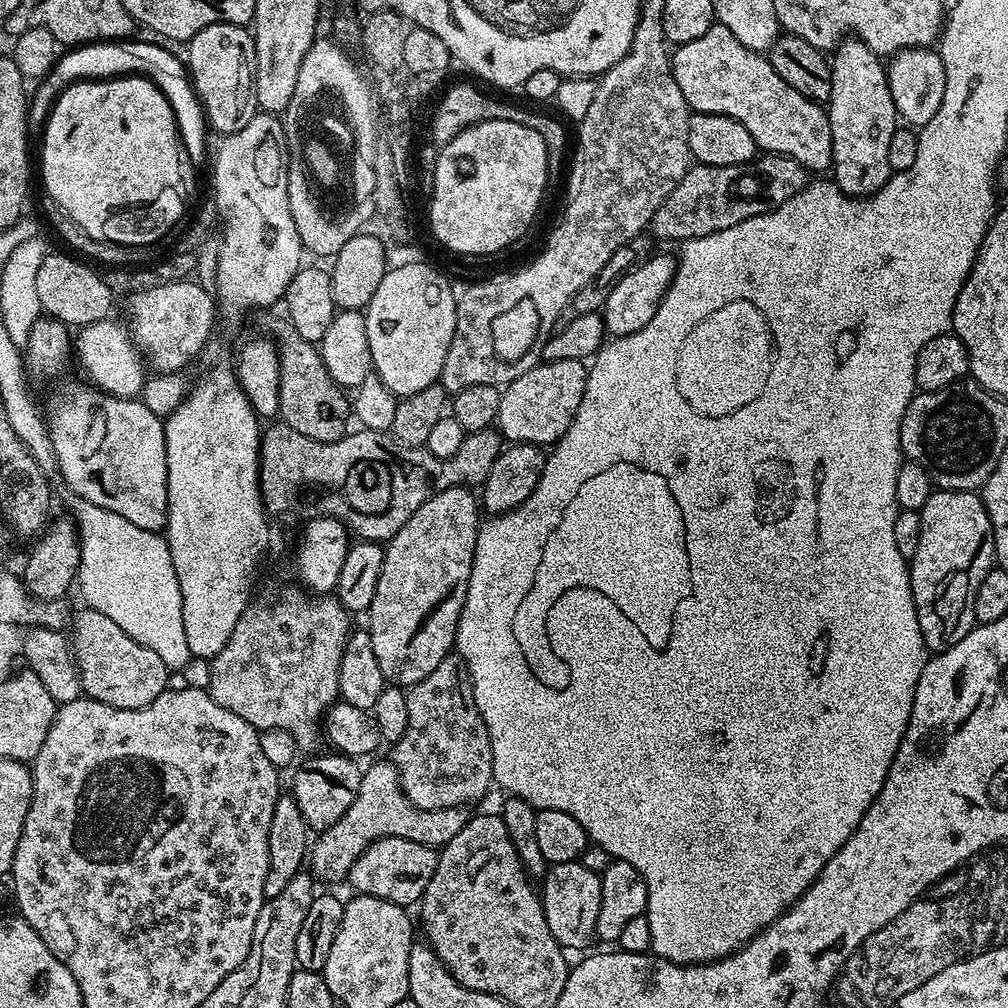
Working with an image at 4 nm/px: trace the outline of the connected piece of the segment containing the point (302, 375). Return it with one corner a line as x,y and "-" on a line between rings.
280,310
265,311
263,316
264,328
269,332
265,333
274,341
280,363
279,419
298,430
298,434
306,434
306,438
314,438
318,442
341,440
346,434
344,423
350,420
350,400
345,389
336,384
334,378
330,378
320,357
319,347
302,339
287,315
283,311
276,311

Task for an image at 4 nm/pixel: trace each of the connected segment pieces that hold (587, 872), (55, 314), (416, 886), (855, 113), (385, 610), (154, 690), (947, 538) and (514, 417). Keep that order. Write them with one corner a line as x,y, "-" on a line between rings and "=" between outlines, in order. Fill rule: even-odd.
580,860
553,864
542,877
539,894
546,914
546,926
550,926
550,934
554,934
561,948
584,948
593,943
598,910
602,906
602,882
597,869
587,868
=
53,251
51,254
45,256
44,261
38,269
38,278
35,279
35,289
38,290
38,299
41,303
43,315
54,320
60,320
63,324
69,325
76,330
86,327
87,324
109,319
113,315
112,301
114,301
114,295
110,287
106,286
103,275
99,271
96,273
92,269
95,267
91,263
85,262
75,255
67,255
63,256
62,253
54,253
=
382,838
369,846
354,862
354,866
348,871
347,883
356,887
355,891
361,896
373,896
388,900
392,904
401,906
415,905
423,896
426,886
430,886
430,878
434,878
436,869
437,849
426,846
422,842
410,842
410,838
=
845,38
831,53
830,65
832,81
826,101
832,135
830,176
848,196
872,196
894,171
892,139
896,136
898,115
886,64
866,42
=
447,488
434,494
434,498
422,502
422,506
414,510
402,530
398,530
398,534
387,541
377,590
366,611
366,630
374,645
378,667
382,669
384,679
389,685
405,690
411,688
412,685
422,682
422,678
432,673
438,662
442,662
442,658
453,651
458,618
466,600
466,586
470,578
470,566
474,562
474,546
481,523
482,508
478,503
477,493
470,488
=
87,606
81,609
75,613
70,628
70,643
80,671
80,686
87,699
106,702
122,710
138,710
150,706
158,694
169,691
167,678
170,669
158,654
154,654
154,650
150,650
150,646
134,642
134,638
130,638
130,634
126,634
126,630
111,618
106,618
106,614
=
933,491
919,514
922,535
918,550
910,557
912,597
924,645
935,654
962,642
976,627
974,594
993,568
996,551
986,506
976,492
=
544,360
533,363
526,374
503,385
495,422
501,437
514,444
555,444
562,438
562,434
566,434
574,414
578,414
578,406
582,406
587,377
588,368
582,360

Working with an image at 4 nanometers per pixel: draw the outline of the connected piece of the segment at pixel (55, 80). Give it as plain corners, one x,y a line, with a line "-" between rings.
102,40
99,44
81,44
67,49
57,59
48,75
39,81
36,96
31,97
28,109
28,127
33,133
40,134
44,131
44,125
48,123
48,114
52,110
60,93
70,84
78,80
111,80
117,76
130,76
139,74
147,76
152,83
158,85
162,94
170,102
172,113
176,116
176,127
180,129
180,143
187,159
196,164
204,160
204,151
208,144
204,141
204,128
206,132
206,117
204,109
193,88
190,73
185,61
180,60
172,52
163,48
165,45
147,44
144,40

